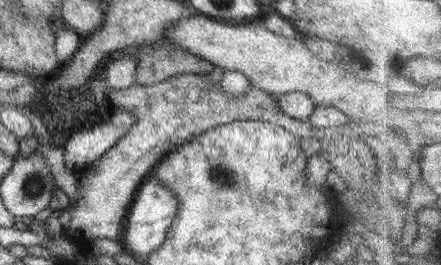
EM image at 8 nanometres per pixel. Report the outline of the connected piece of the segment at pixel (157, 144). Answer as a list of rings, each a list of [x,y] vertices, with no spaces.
[[[179,74],[149,86],[132,85],[110,91],[105,98],[110,108],[127,110],[134,122],[114,146],[87,165],[91,172],[85,172],[86,165],[74,172],[79,197],[75,207],[69,203],[66,207],[71,218],[64,236],[79,246],[85,246],[95,238],[116,242],[121,240],[125,216],[139,184],[150,177],[153,168],[167,151],[179,146],[180,142],[236,120],[252,119],[272,123],[288,132],[300,123],[277,108],[276,96],[250,85],[244,95],[228,100],[220,90],[219,82],[212,87],[207,84],[206,75],[200,74]]]

